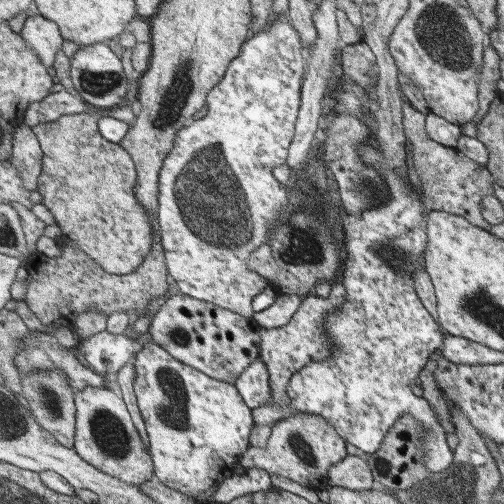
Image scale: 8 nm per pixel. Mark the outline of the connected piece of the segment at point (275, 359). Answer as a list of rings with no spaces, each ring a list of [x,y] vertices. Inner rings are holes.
[[[333,281],[331,293],[328,297],[311,294],[304,298],[300,310],[296,313],[289,325],[262,329],[262,347],[260,365],[264,365],[270,372],[270,382],[272,385],[272,401],[268,405],[253,409],[256,424],[265,426],[275,426],[280,420],[291,415],[290,404],[292,398],[288,394],[288,388],[293,375],[301,369],[315,362],[323,362],[334,354],[334,340],[325,325],[327,325],[327,315],[332,310],[338,310],[346,301],[345,285],[342,281]]]

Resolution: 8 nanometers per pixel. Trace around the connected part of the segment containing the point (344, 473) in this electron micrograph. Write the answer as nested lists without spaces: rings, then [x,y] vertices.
[[[347,454],[341,462],[329,469],[328,480],[330,486],[342,486],[356,491],[369,490],[373,482],[365,460]]]

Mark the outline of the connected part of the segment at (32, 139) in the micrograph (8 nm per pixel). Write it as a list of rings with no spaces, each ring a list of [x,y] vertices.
[[[19,124],[13,133],[12,155],[9,157],[23,177],[27,190],[37,190],[39,177],[43,172],[44,150],[34,131],[34,127]]]

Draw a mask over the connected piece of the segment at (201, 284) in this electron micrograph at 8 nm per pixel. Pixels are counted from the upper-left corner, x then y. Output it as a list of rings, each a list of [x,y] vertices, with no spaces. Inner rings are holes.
[[[283,13],[275,15],[274,21],[265,31],[252,33],[251,38],[244,44],[241,55],[235,58],[232,65],[229,66],[228,74],[225,75],[223,81],[209,93],[206,116],[182,127],[178,133],[177,146],[169,153],[160,173],[160,209],[158,210],[158,217],[161,225],[160,231],[164,253],[172,278],[184,294],[212,302],[221,308],[232,310],[251,320],[256,317],[255,308],[253,308],[255,296],[259,296],[263,290],[267,290],[267,286],[270,286],[271,282],[263,274],[259,274],[259,271],[253,269],[248,260],[258,248],[270,243],[271,230],[281,222],[281,216],[287,216],[287,213],[292,209],[289,204],[289,190],[285,188],[285,182],[279,182],[273,171],[277,166],[288,164],[290,148],[296,138],[296,122],[300,118],[300,107],[301,102],[303,102],[303,82],[307,72],[305,52],[299,31],[292,21],[288,21],[288,15]]]

